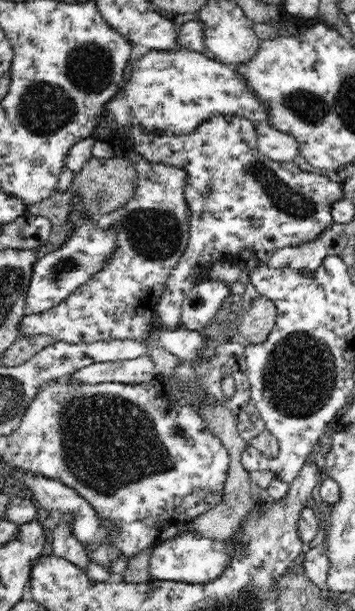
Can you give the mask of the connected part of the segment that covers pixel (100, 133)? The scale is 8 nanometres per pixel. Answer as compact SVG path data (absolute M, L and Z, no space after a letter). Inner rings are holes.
M180 48L152 50L132 65L128 80L103 106L92 139L106 140L114 132L123 134L130 125L141 125L151 134L187 136L214 116L238 116L253 123L269 123L269 110L259 102L236 67Z

